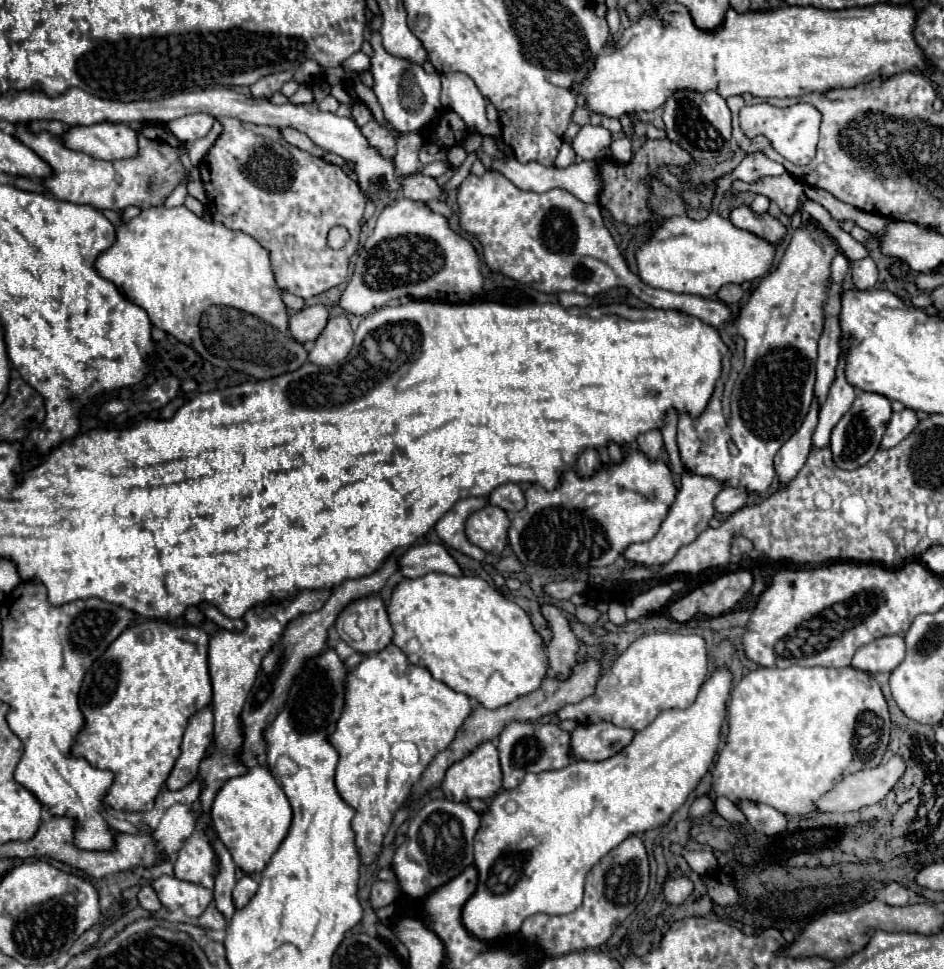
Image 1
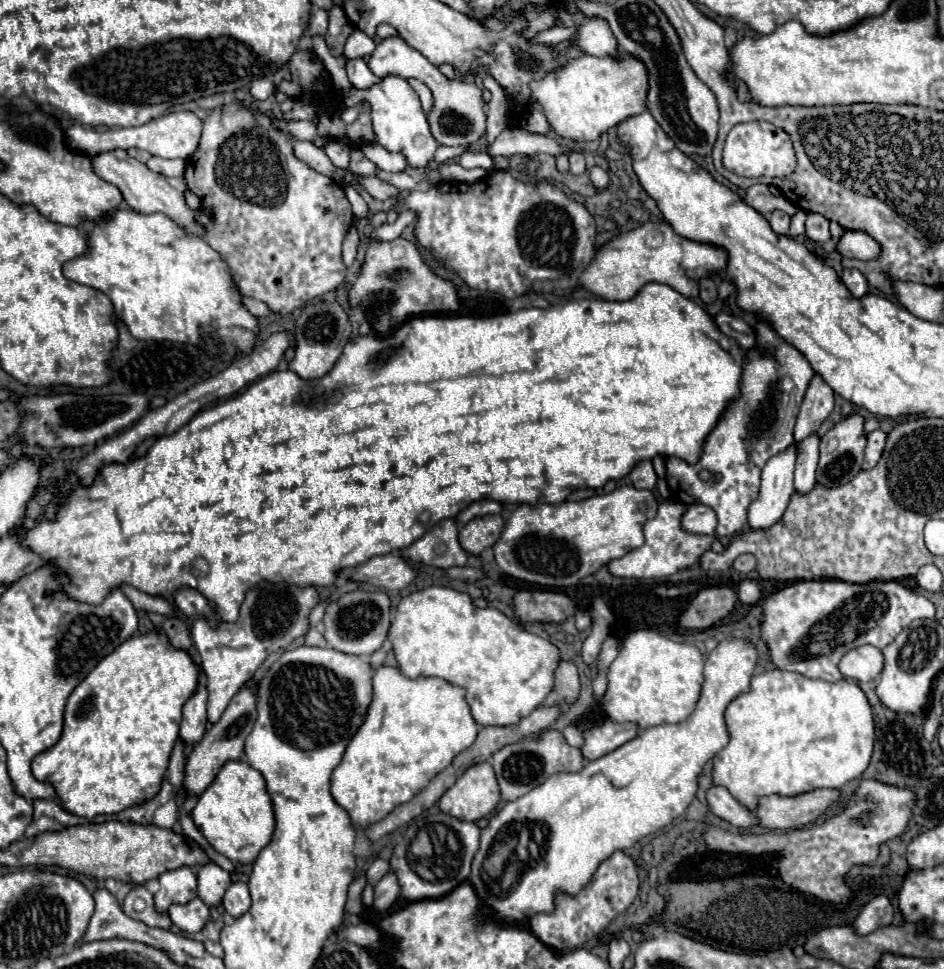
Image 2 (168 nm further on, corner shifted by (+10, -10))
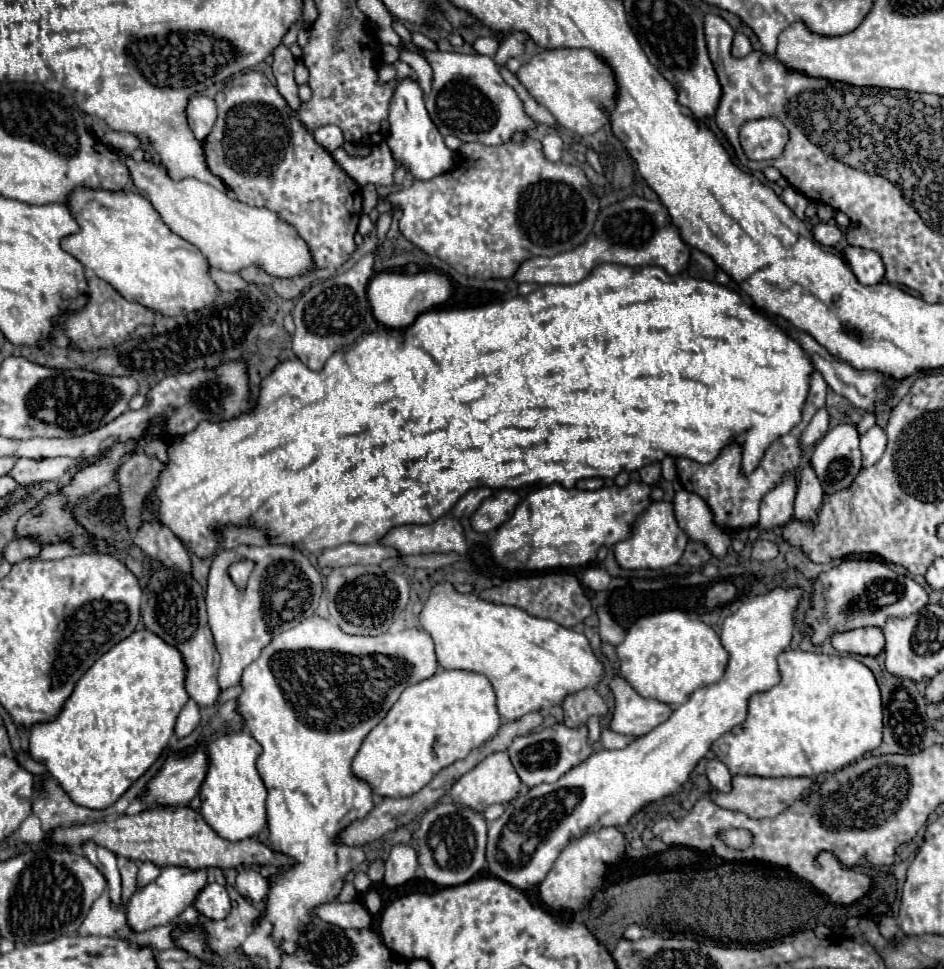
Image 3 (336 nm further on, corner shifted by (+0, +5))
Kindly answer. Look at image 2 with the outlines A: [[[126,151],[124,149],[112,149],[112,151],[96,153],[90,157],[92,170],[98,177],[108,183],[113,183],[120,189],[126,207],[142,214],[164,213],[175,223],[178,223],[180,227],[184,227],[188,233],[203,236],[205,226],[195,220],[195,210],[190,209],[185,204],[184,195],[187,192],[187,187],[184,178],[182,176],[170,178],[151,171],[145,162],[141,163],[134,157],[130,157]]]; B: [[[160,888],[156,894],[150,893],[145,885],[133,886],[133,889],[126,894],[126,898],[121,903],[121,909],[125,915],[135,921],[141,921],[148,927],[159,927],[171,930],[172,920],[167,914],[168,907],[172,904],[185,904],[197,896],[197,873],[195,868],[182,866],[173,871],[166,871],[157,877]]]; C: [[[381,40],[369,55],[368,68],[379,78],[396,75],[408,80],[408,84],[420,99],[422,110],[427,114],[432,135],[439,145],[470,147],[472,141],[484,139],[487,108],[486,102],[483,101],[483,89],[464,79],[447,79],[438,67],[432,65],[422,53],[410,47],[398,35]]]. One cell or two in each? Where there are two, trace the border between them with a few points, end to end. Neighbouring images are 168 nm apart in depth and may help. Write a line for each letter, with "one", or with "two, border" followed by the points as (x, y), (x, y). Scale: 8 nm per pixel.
A: one
B: two, border (154, 894), (154, 906), (166, 914)
C: two, border (408, 80), (411, 77), (418, 78), (431, 91), (433, 106), (427, 114)

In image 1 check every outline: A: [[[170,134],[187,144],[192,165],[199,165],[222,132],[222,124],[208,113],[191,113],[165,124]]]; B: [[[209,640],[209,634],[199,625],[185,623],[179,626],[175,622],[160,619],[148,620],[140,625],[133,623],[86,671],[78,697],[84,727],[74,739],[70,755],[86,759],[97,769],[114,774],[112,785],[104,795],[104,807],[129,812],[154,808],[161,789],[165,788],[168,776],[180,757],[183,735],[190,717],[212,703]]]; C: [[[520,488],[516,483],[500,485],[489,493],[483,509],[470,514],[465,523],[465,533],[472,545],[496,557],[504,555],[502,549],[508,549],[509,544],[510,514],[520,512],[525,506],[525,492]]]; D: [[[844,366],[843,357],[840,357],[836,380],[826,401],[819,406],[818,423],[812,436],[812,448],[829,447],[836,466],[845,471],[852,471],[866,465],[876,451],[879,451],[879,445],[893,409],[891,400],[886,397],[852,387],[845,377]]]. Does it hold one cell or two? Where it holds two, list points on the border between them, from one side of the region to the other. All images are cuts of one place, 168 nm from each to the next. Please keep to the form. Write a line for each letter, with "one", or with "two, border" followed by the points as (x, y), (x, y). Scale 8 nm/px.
A: two, border (215, 119), (205, 136), (187, 144)
B: one
C: two, border (487, 504), (497, 505), (510, 513)
D: two, border (857, 390), (851, 405), (831, 429), (829, 446)

